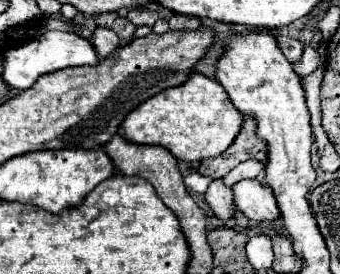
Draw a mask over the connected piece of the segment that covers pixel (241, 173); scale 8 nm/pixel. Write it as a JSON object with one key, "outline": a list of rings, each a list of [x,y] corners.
{"outline":[[[255,159],[243,161],[243,163],[239,163],[235,169],[231,169],[231,171],[223,177],[223,183],[225,183],[227,187],[233,187],[235,183],[239,183],[239,181],[243,181],[243,179],[253,179],[253,177],[257,177],[263,169],[265,169],[265,165],[259,163],[259,161],[255,161]]]}

